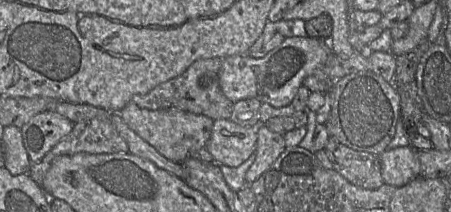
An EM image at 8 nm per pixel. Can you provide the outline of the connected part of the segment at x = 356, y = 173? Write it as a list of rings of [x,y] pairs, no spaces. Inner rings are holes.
[[[331,136],[324,150],[333,169],[353,185],[373,190],[384,184],[379,156],[353,150]]]

